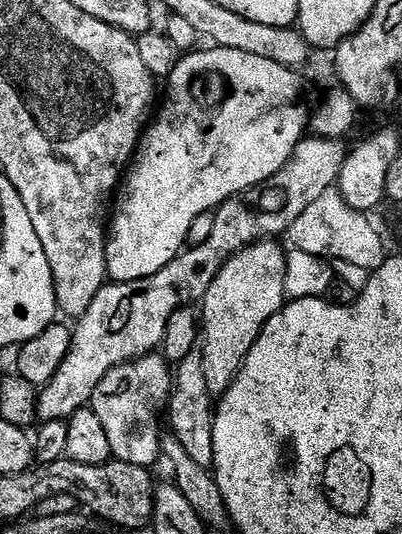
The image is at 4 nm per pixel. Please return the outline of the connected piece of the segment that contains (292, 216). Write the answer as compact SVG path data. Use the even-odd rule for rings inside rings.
M314 135L304 136L293 151L289 163L285 163L285 167L277 171L277 175L273 175L256 188L248 189L246 193L229 198L226 203L214 210L213 231L209 239L205 239L205 243L190 246L178 257L174 257L164 269L157 271L157 275L149 275L136 281L108 283L101 291L97 291L97 299L93 299L89 311L85 311L85 315L74 322L71 346L69 355L65 355L65 363L61 363L61 367L57 367L57 375L53 375L53 379L49 379L49 383L39 389L39 421L67 421L79 409L90 406L93 391L97 391L97 383L101 383L101 379L105 379L105 375L109 375L113 367L154 354L162 346L169 319L173 319L173 315L182 305L191 307L202 302L213 279L217 279L221 267L225 267L228 259L258 241L282 238L282 233L284 236L316 199L321 199L325 191L336 188L341 167L349 152L348 146L345 146L343 141L326 141L323 137Z

